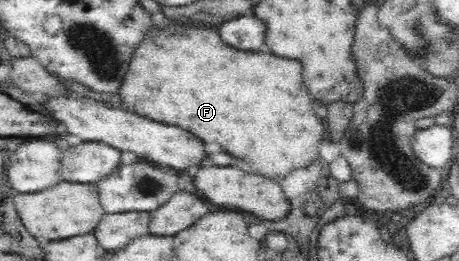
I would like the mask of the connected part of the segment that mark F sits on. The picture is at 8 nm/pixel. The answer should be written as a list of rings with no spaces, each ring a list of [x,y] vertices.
[[[170,22],[164,28],[158,28],[153,25],[149,32],[145,33],[141,44],[135,48],[135,52],[131,55],[129,70],[125,73],[125,80],[122,80],[118,94],[122,97],[124,106],[129,110],[139,114],[139,116],[147,117],[151,120],[156,120],[160,123],[165,123],[173,126],[178,126],[186,131],[189,131],[201,141],[217,142],[223,149],[235,158],[245,160],[249,166],[253,166],[252,170],[257,168],[259,174],[267,178],[273,179],[281,175],[287,175],[296,168],[307,168],[319,162],[319,143],[325,136],[323,130],[322,119],[315,115],[313,106],[314,103],[309,96],[309,91],[306,86],[303,86],[302,64],[294,58],[283,58],[273,53],[260,51],[244,51],[227,45],[221,41],[218,27],[207,27],[206,25],[195,24],[193,22]]]

